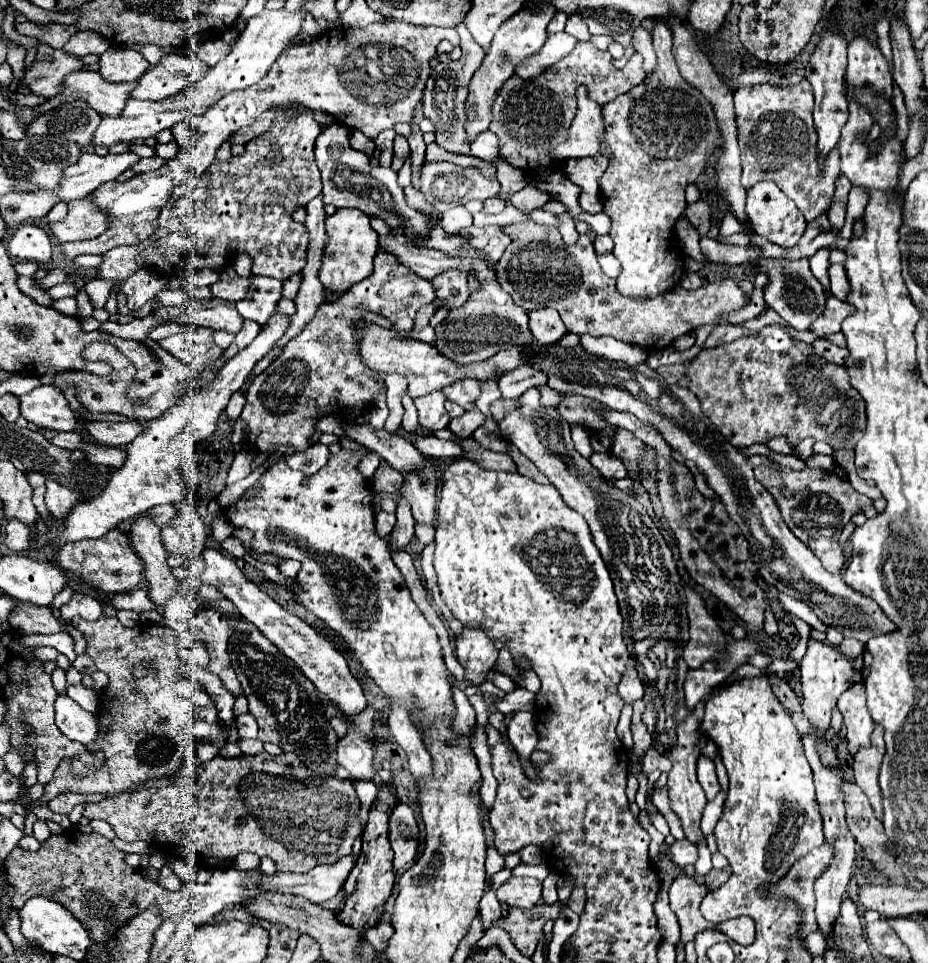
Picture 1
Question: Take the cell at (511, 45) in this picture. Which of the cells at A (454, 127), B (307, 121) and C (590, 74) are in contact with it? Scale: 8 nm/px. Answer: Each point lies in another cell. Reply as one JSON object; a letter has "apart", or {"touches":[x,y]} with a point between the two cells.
{"A":{"touches":[467,96]},"B":"apart","C":{"touches":[495,98]}}

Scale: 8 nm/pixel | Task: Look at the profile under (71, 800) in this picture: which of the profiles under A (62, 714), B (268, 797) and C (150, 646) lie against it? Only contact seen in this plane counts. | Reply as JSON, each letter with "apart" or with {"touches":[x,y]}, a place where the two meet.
{"A":"apart","B":{"touches":[97,800]},"C":{"touches":[79,793]}}

